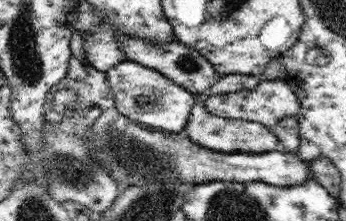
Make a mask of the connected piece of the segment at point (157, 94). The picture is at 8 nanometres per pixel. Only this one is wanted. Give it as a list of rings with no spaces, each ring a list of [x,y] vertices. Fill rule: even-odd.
[[[129,59],[120,62],[117,66],[112,66],[106,73],[108,85],[113,90],[116,108],[123,116],[154,130],[169,133],[185,130],[195,104],[195,95],[186,87],[175,84],[157,70]]]

